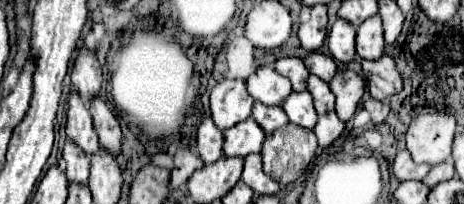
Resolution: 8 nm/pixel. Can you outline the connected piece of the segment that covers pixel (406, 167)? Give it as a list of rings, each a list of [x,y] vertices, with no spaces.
[[[406,149],[398,151],[396,159],[394,159],[394,165],[392,165],[392,171],[394,175],[400,179],[400,181],[408,181],[408,179],[424,179],[426,173],[430,171],[430,165],[416,165],[410,157],[410,153]]]

